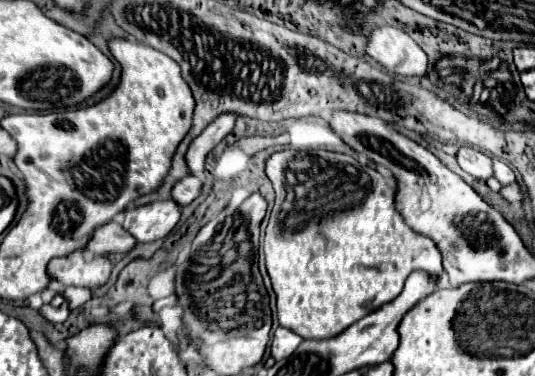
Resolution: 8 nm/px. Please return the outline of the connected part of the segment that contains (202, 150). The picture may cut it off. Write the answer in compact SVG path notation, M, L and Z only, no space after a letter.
M224 113L220 115L216 121L212 121L188 147L184 159L186 159L186 167L190 173L202 173L204 171L204 159L206 155L220 143L226 139L228 133L232 133L234 129L234 121L236 115L232 113Z

